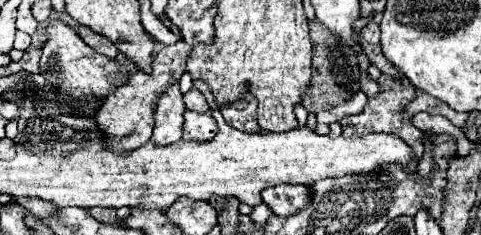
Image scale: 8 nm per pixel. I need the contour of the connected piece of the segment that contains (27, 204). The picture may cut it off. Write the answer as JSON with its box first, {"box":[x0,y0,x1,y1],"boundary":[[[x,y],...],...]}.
{"box":[16,197,57,218],"boundary":[[[18,197],[16,200],[32,214],[39,216],[39,218],[47,218],[57,210],[55,204],[47,204],[45,200],[37,197]]]}

